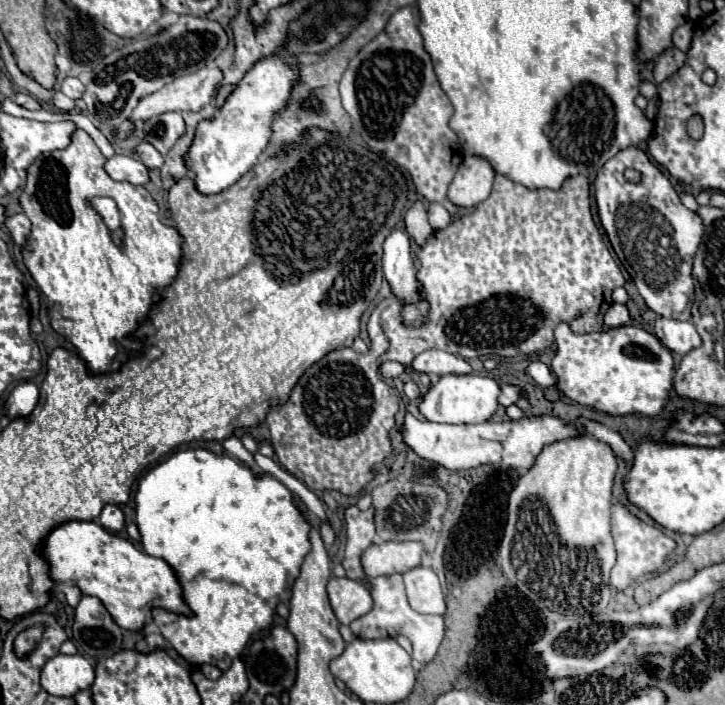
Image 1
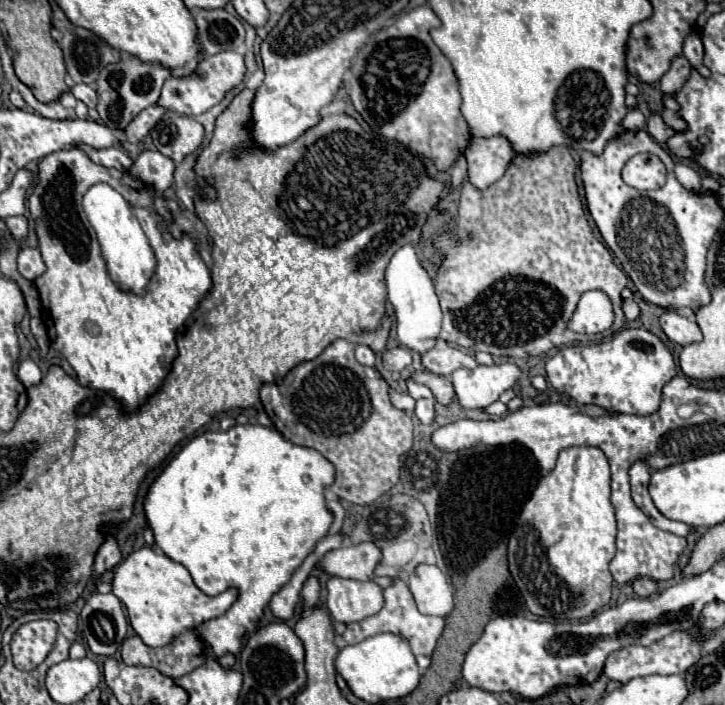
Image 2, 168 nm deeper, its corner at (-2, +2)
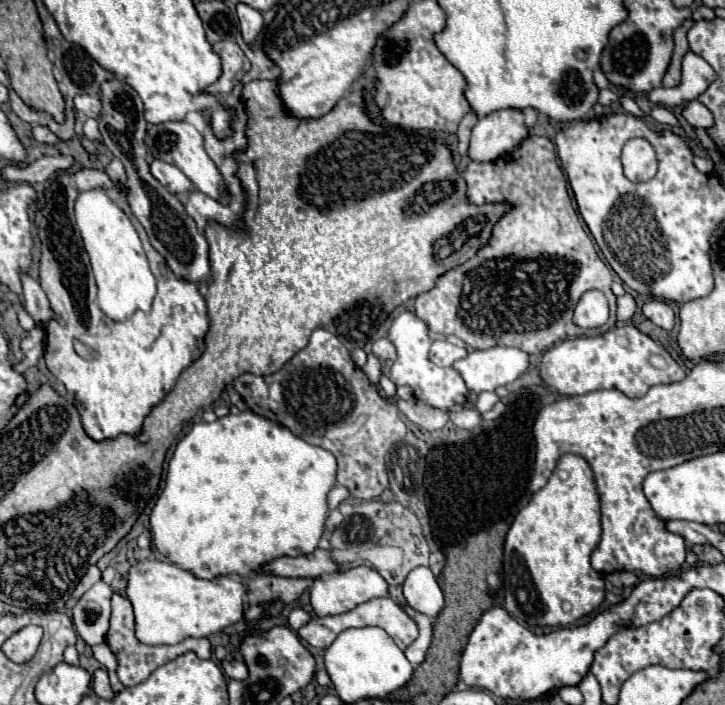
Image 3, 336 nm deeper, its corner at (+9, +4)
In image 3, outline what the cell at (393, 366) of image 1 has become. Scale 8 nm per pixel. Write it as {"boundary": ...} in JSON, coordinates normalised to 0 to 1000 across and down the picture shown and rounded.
{"boundary":[[[527,478],[527,481],[519,481],[513,487],[513,501],[527,509],[527,512],[543,512],[546,509],[546,492],[541,489],[541,484],[535,478]]]}

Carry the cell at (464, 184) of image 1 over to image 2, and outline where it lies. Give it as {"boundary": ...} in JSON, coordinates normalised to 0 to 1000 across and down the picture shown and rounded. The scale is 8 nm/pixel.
{"boundary":[[[697,194],[650,197],[644,214],[644,257],[658,268],[672,268],[688,251],[694,251],[699,234],[710,223],[702,200]]]}

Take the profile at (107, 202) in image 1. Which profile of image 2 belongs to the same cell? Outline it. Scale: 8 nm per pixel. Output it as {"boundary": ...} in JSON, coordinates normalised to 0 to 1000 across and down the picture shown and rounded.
{"boundary":[[[134,260],[117,274],[114,294],[117,294],[126,322],[134,330],[137,348],[148,367],[148,384],[150,384],[153,396],[167,410],[197,416],[197,410],[214,382],[214,362],[206,350],[206,342],[194,325],[189,308],[181,302],[181,294],[175,291],[175,285],[148,260]]]}

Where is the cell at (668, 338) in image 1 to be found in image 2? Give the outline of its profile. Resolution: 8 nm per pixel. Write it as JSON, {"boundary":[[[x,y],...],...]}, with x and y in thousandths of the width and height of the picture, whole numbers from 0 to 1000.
{"boundary":[[[917,441],[909,450],[909,461],[917,470],[917,475],[937,489],[950,489],[950,487],[961,487],[970,481],[964,461],[950,455],[948,450],[931,444],[931,441]]]}

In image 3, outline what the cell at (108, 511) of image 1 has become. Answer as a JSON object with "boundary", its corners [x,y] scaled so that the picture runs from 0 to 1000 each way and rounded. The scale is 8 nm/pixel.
{"boundary":[[[127,801],[127,804],[119,810],[119,816],[113,818],[113,824],[105,830],[99,847],[102,847],[102,850],[110,850],[110,847],[113,847],[113,844],[116,844],[116,841],[119,841],[119,838],[121,838],[121,835],[135,824],[135,821],[138,821],[138,816],[141,816],[138,807],[135,807],[132,801]]]}

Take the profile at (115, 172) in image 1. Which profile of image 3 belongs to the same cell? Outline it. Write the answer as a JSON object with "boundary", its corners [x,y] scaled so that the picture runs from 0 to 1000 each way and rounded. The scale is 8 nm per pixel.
{"boundary":[[[50,177],[50,180],[44,180],[44,191],[47,191],[47,197],[52,200],[52,203],[66,203],[66,206],[74,206],[74,203],[80,203],[80,194],[69,186],[69,183],[63,183],[63,180],[55,180],[55,177]]]}

